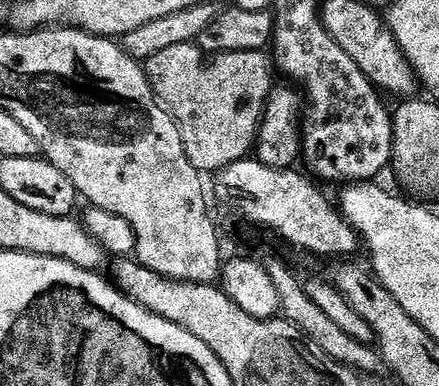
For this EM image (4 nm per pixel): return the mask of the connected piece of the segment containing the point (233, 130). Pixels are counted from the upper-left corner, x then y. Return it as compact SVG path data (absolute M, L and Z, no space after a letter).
M196 43L171 46L155 54L155 58L143 64L153 93L161 102L161 107L172 116L183 138L183 150L202 174L216 174L235 162L246 159L254 151L257 130L261 126L261 116L269 93L275 87L275 68L264 51L259 52L204 52Z

